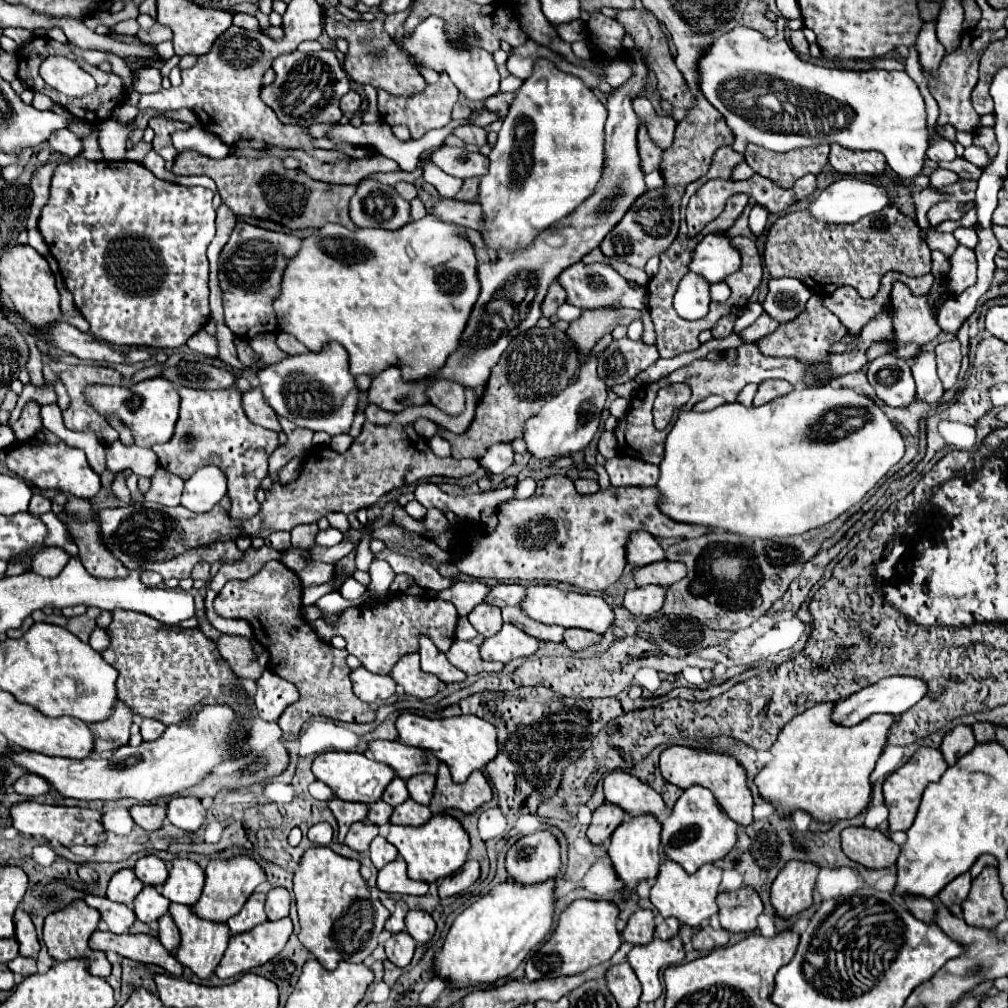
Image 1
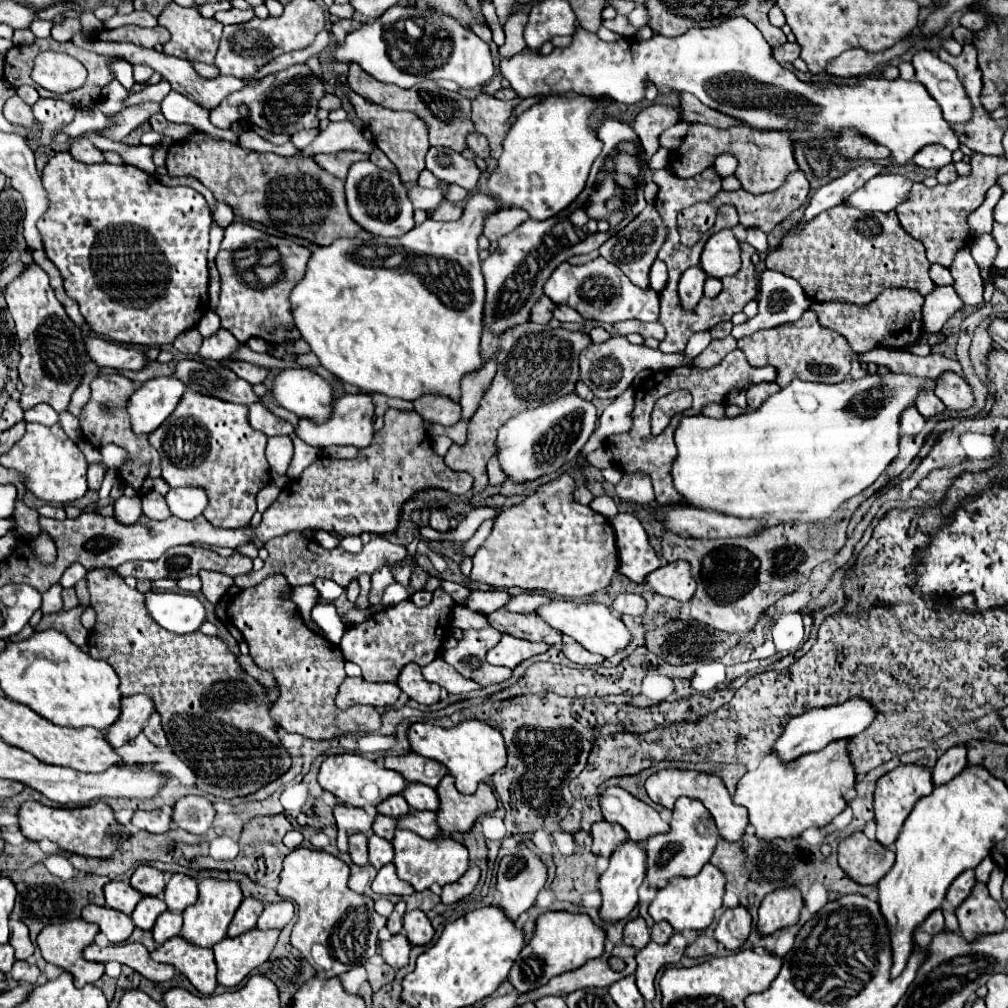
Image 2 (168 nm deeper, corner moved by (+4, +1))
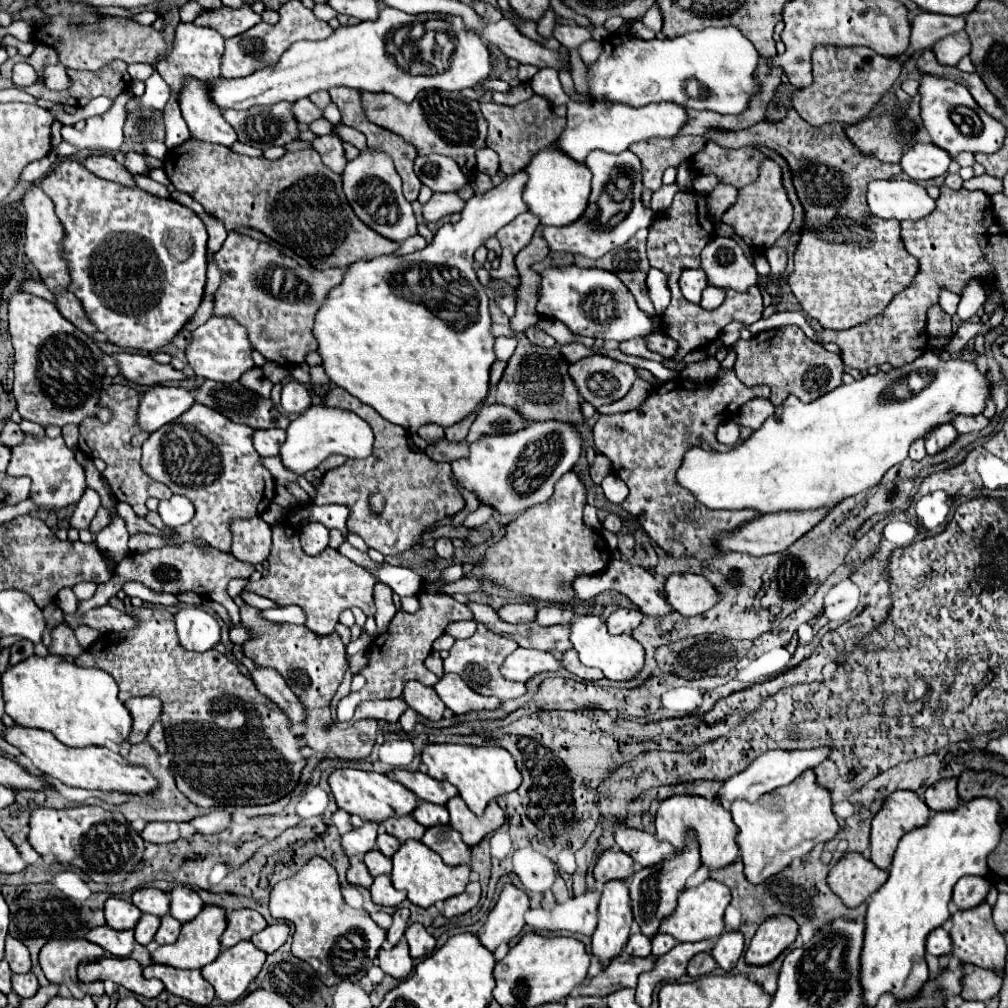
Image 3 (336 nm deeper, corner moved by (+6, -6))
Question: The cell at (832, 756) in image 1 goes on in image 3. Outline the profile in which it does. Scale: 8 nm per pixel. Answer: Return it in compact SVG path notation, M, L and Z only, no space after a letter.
M813 768L799 774L791 784L759 796L755 804L749 800L733 800L731 816L739 828L737 844L743 852L745 876L753 884L761 884L795 858L805 856L817 842L827 842L839 832L837 818L831 812L831 794L815 780Z

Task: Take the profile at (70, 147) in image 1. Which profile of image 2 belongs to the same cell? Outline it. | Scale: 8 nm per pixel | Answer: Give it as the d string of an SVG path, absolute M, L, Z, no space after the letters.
M85 137L73 139L69 153L71 153L77 161L83 161L83 163L105 163L103 151L97 149L97 147L95 147L89 139L85 139Z

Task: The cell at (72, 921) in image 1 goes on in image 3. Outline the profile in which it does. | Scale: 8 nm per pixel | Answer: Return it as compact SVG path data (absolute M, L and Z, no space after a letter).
M81 938L81 940L51 940L47 942L41 952L39 952L39 964L47 976L49 982L55 982L55 984L65 984L73 996L77 998L83 998L85 994L91 994L91 996L101 996L105 992L103 988L103 982L87 982L83 984L81 980L77 980L77 966L81 962L93 962L93 960L99 960L103 956L103 948L99 948L97 944L91 944L89 940Z

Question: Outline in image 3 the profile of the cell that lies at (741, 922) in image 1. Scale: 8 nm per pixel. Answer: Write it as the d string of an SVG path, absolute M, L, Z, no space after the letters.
M737 930L721 934L711 950L711 956L723 970L733 970L741 952L743 952L743 934Z

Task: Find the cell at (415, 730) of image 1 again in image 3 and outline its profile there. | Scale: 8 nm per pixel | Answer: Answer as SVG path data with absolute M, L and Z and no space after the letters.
M425 744L421 760L427 766L427 774L435 780L447 780L465 800L471 812L483 814L489 800L519 788L521 772L515 766L511 754L499 746L471 746L471 744Z

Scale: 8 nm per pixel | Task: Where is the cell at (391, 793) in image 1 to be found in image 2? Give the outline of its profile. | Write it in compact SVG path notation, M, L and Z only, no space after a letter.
M389 797L389 801L385 801L385 805L377 807L377 813L399 819L401 815L407 815L411 809L407 805L407 801L403 797Z

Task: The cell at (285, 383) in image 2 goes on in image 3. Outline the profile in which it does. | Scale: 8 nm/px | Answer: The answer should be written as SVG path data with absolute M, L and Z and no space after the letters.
M287 382L281 390L281 406L289 414L301 414L311 406L311 392L301 382Z

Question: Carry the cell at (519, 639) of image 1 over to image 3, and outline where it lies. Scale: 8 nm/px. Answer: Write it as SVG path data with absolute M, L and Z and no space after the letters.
M517 648L503 660L501 674L507 680L517 680L517 682L527 682L531 676L537 672L547 672L547 670L557 670L559 662L551 652L539 652L539 650L527 650L527 648Z

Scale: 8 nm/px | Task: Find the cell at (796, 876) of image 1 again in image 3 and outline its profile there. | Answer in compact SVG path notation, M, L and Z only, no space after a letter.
M771 916L771 920L765 920L745 954L747 964L769 964L773 962L797 936L797 922L791 920L791 916Z

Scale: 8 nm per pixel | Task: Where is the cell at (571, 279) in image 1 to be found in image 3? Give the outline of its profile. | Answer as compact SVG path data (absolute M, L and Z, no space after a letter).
M547 268L541 272L541 290L537 312L543 318L561 320L571 332L601 340L631 340L649 336L655 330L655 318L647 316L637 304L627 286L607 270L599 268Z

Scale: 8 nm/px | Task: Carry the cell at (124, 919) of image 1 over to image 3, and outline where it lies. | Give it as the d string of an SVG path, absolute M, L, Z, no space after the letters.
M99 926L99 928L93 928L89 934L87 934L87 940L99 944L103 950L111 952L113 956L117 958L127 958L133 950L133 944L135 944L135 938L133 938L133 930L113 930L111 926Z

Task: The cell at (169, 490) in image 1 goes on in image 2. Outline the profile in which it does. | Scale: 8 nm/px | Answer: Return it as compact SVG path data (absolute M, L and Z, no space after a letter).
M149 491L145 497L143 497L143 513L149 517L149 519L167 519L171 513L169 513L169 507L165 505L165 497L159 495L157 491Z

